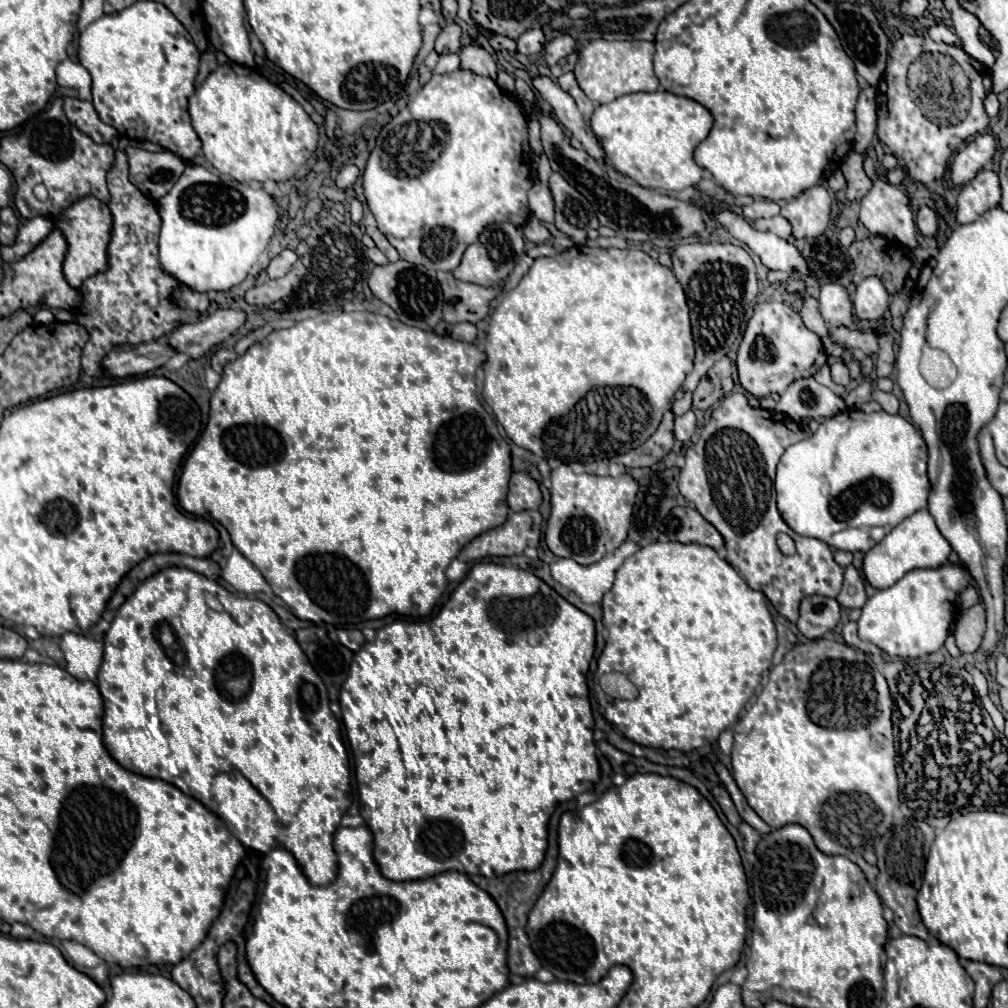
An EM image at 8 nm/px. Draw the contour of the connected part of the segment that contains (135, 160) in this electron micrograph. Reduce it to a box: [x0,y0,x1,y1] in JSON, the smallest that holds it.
[126,148,186,200]

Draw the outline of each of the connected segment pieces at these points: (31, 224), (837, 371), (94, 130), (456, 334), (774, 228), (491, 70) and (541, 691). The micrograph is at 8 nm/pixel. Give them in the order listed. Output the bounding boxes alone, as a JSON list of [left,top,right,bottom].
[[2,216,54,262],[830,362,850,386],[64,98,118,144],[452,322,476,342],[754,216,792,240],[460,44,498,80],[340,562,600,880]]

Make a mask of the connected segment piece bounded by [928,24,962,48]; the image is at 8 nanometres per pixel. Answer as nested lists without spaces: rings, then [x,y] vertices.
[[[938,24],[938,26],[932,26],[928,28],[930,36],[936,40],[936,42],[946,42],[946,44],[952,44],[952,46],[960,46],[962,48],[962,40],[958,38],[958,34],[950,28],[946,28],[944,24]]]

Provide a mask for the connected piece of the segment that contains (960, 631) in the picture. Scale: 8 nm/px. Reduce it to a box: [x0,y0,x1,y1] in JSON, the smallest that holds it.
[954,602,986,654]

